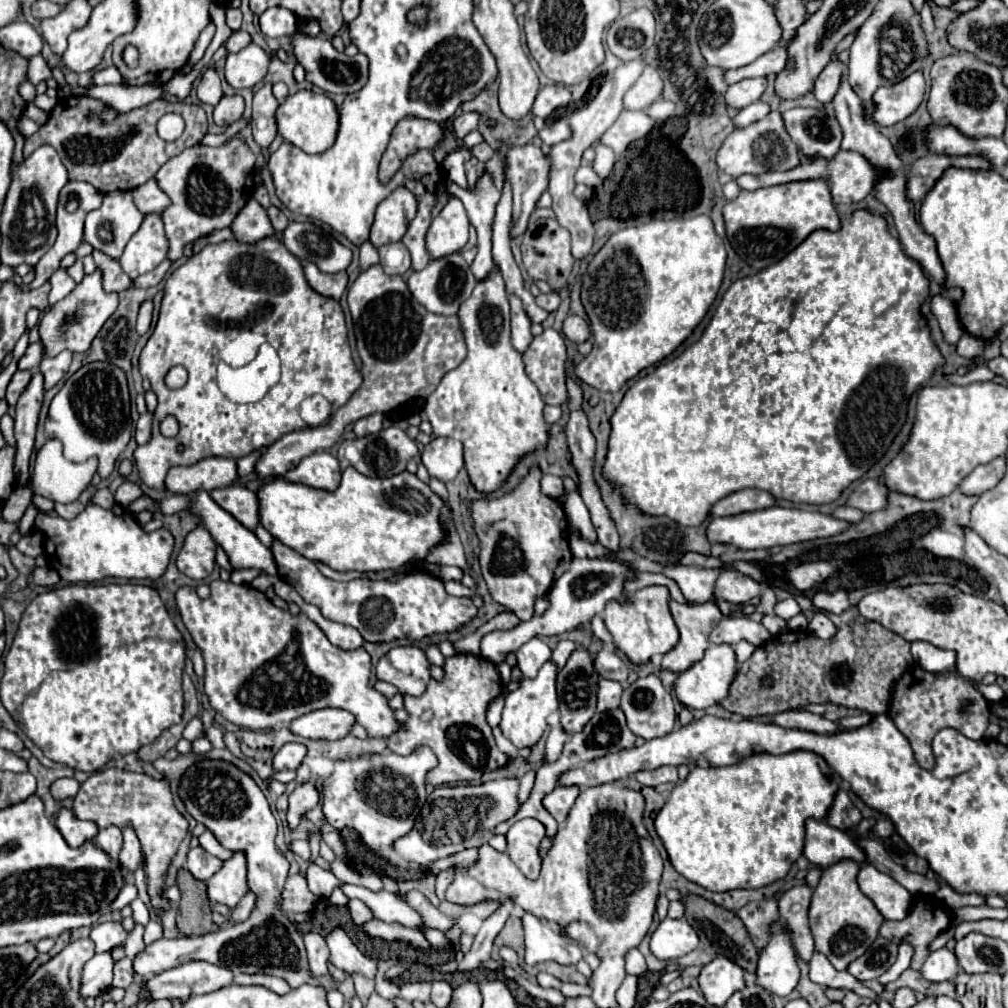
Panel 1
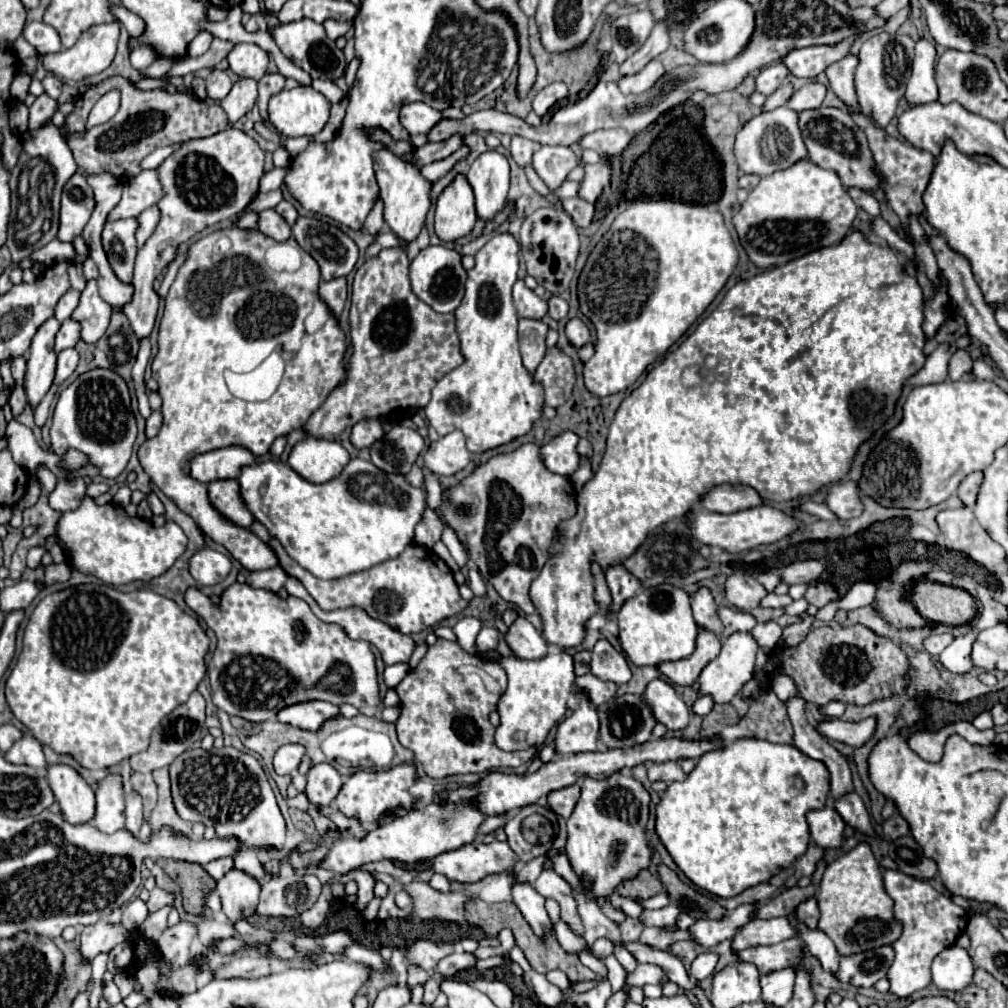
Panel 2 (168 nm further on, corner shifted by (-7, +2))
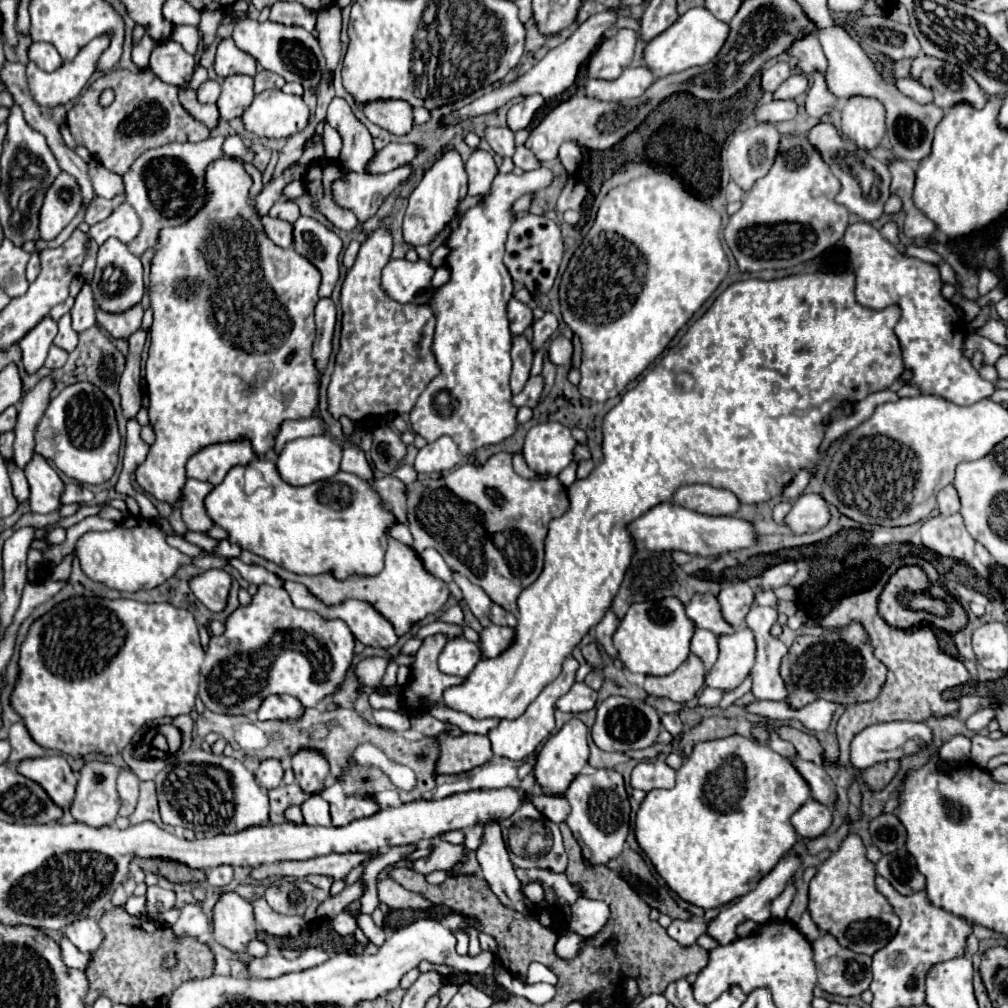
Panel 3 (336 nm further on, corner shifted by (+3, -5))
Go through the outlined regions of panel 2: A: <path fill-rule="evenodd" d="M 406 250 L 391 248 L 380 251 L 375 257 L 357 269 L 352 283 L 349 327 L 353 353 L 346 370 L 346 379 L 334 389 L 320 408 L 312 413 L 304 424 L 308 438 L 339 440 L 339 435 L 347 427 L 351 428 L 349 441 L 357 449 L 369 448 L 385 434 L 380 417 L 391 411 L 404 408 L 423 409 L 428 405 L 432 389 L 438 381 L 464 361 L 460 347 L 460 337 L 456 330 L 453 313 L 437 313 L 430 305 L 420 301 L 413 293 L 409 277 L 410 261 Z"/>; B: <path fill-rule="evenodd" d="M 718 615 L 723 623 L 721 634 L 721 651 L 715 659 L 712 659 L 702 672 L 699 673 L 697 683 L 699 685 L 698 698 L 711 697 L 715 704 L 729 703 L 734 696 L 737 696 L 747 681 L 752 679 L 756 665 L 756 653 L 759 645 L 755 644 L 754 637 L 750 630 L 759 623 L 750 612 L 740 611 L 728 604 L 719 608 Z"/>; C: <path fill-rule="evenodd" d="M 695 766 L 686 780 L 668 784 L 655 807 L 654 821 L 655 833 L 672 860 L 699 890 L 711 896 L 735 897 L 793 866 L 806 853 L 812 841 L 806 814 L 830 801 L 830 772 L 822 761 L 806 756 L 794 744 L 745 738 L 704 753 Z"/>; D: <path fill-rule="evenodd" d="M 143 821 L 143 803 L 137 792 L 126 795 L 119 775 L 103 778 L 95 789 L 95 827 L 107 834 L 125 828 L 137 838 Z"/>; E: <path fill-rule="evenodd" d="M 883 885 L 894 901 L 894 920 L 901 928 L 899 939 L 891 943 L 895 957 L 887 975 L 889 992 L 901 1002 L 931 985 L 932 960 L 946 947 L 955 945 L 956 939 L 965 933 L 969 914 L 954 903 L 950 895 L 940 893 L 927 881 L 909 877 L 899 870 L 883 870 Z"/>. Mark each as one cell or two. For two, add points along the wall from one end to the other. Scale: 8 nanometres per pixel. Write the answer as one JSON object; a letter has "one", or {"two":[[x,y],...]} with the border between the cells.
{"A":{"two":[[378,418],[371,416],[361,418],[351,428]]},"B":{"two":[[749,632],[736,631],[722,638]]},"C":"one","D":{"two":[[126,795],[124,797],[125,827]]},"E":"one"}

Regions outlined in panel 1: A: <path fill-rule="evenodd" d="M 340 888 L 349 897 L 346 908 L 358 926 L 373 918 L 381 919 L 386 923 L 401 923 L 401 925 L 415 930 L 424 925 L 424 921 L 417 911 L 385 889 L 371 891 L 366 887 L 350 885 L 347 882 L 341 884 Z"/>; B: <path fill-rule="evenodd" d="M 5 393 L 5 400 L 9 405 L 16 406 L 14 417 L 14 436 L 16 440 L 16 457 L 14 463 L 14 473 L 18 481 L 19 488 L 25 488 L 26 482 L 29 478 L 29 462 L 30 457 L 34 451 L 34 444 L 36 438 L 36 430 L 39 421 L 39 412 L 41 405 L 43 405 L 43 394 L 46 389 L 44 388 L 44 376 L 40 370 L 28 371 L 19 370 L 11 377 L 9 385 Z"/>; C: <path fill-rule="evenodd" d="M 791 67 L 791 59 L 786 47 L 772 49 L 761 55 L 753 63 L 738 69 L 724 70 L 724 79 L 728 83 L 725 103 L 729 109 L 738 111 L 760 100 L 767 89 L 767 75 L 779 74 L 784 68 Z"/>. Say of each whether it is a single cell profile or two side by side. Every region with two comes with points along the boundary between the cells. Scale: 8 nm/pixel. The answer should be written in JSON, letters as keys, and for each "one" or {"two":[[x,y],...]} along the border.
{"A":{"two":[[349,899],[357,897],[371,911],[374,917]]},"B":{"two":[[32,372],[30,381],[16,400],[16,405]]},"C":{"two":[[765,77],[743,78],[728,86]]}}

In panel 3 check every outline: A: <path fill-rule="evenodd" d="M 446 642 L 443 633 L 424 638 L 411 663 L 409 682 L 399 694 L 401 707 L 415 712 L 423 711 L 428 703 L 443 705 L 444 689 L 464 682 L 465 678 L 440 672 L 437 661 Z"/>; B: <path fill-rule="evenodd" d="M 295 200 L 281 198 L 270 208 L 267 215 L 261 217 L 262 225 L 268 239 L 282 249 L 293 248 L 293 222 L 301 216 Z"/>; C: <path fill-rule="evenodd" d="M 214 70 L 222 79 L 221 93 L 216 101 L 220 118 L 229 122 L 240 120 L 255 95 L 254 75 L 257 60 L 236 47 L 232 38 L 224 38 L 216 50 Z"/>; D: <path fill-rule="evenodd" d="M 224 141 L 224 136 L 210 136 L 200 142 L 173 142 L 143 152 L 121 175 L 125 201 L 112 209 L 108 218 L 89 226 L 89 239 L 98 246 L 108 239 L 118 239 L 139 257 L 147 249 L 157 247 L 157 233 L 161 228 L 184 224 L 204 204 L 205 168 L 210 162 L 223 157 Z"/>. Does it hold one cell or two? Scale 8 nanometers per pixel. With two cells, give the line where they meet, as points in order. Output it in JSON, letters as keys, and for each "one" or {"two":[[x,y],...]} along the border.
{"A":"one","B":{"two":[[267,215],[286,219],[292,223]]},"C":{"two":[[253,77],[244,73],[232,73],[222,80]]},"D":{"two":[[124,201],[135,211],[140,222],[139,232],[126,244]]}}

